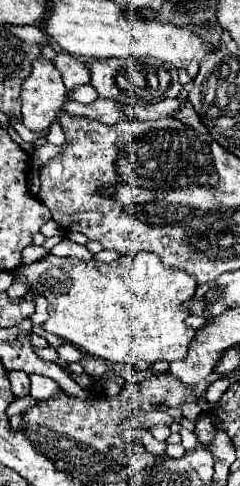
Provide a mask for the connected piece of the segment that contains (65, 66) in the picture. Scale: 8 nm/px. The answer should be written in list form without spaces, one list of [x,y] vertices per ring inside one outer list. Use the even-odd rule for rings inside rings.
[[[58,53],[52,63],[62,73],[62,79],[66,85],[66,101],[72,101],[72,91],[80,85],[88,85],[90,71],[86,69],[86,65],[82,61],[78,61],[76,57],[72,57],[68,53]]]

